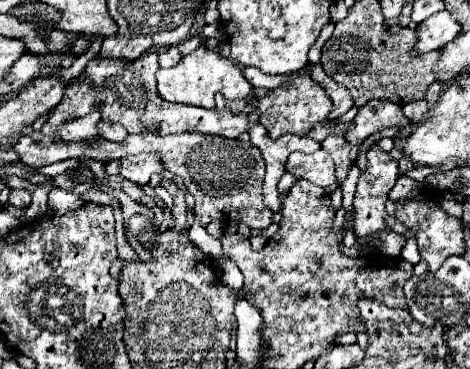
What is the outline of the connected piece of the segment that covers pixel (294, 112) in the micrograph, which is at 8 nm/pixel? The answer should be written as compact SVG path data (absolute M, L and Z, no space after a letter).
M304 68L302 72L306 72L306 74L300 74L300 72L292 74L286 84L270 90L264 98L248 101L248 103L256 103L256 108L262 112L260 122L266 126L270 138L274 138L274 140L280 138L282 134L288 134L288 132L304 136L314 124L328 118L328 112L332 108L330 98L326 98L324 88L312 80L312 76L308 74L308 68Z

